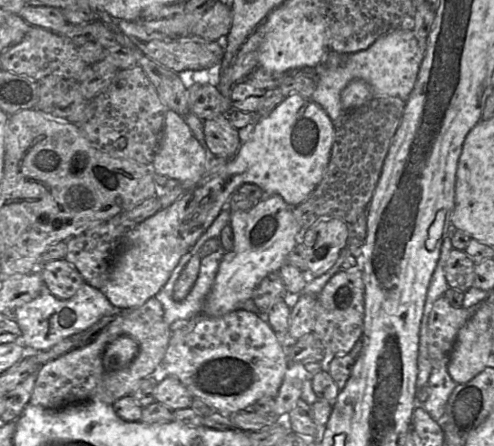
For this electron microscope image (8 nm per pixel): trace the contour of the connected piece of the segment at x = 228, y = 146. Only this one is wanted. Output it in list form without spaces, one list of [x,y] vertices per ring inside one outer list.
[[[218,115],[203,122],[207,147],[216,157],[230,160],[241,146],[238,129],[232,126],[227,115]]]

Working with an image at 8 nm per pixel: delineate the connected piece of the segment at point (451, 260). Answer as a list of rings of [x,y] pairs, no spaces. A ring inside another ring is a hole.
[[[452,249],[445,265],[445,277],[450,288],[466,292],[473,286],[474,261],[465,251]]]

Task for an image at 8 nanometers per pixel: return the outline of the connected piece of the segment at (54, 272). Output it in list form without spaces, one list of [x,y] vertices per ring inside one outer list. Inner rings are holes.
[[[64,259],[41,265],[40,272],[45,289],[61,300],[73,297],[86,283],[75,266]]]

